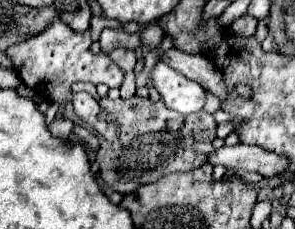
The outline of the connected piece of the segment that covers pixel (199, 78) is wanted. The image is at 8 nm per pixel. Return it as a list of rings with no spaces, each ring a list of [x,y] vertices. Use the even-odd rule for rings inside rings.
[[[169,49],[159,59],[163,63],[167,63],[169,67],[173,67],[175,71],[183,73],[185,77],[207,87],[219,99],[225,99],[227,93],[225,93],[225,87],[221,83],[221,73],[203,55],[189,55],[189,53],[183,53],[179,49]]]

